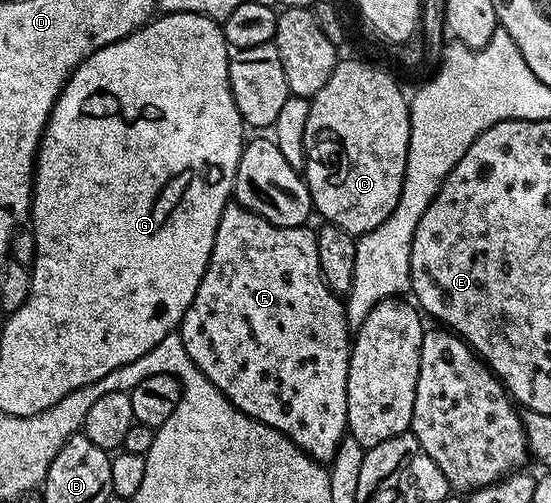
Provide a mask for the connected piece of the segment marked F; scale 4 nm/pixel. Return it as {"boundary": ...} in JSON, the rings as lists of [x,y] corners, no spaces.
{"boundary":[[[228,204],[220,216],[220,224],[216,228],[216,240],[212,244],[210,259],[206,265],[204,276],[200,280],[200,288],[196,288],[196,296],[182,317],[180,333],[184,340],[184,348],[188,348],[188,356],[220,388],[220,392],[240,412],[258,422],[268,424],[268,428],[276,428],[284,436],[288,436],[309,458],[323,464],[330,461],[338,454],[338,445],[342,437],[347,437],[346,429],[346,385],[348,384],[348,368],[350,367],[350,347],[352,345],[352,331],[346,321],[346,307],[343,299],[328,288],[320,268],[320,256],[316,252],[317,233],[309,225],[296,228],[284,228],[264,220],[258,214],[245,210],[243,206]]]}

